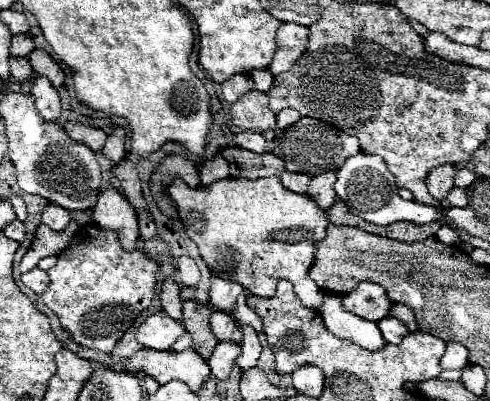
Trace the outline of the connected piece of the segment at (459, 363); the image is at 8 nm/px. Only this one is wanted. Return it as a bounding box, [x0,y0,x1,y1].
[442,342,468,370]

